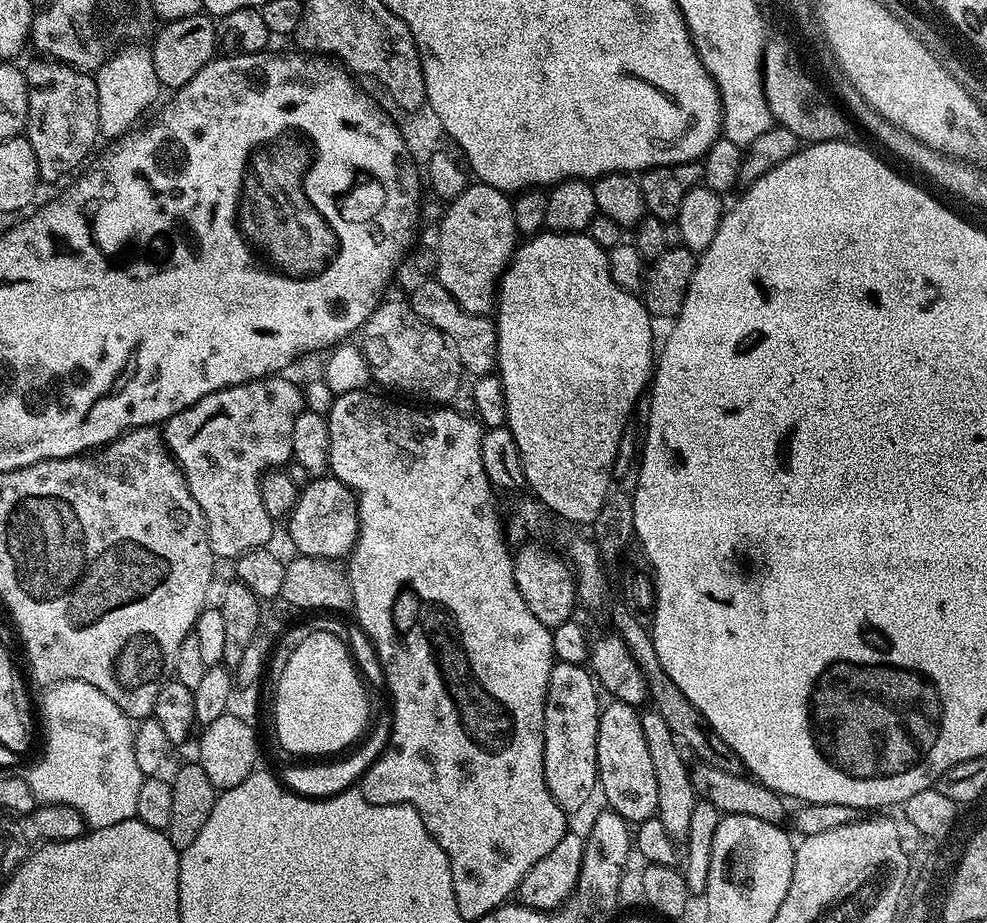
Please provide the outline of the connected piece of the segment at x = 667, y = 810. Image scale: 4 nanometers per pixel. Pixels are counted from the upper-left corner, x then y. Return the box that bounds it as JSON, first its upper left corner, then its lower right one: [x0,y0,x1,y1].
[640,710,698,842]

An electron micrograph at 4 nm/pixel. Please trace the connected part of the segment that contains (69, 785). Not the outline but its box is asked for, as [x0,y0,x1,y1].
[26,680,145,829]

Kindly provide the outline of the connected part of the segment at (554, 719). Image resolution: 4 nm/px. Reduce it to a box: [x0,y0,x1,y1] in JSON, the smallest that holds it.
[544,663,602,814]

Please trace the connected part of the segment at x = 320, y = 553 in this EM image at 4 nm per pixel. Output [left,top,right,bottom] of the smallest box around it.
[286,474,356,561]

